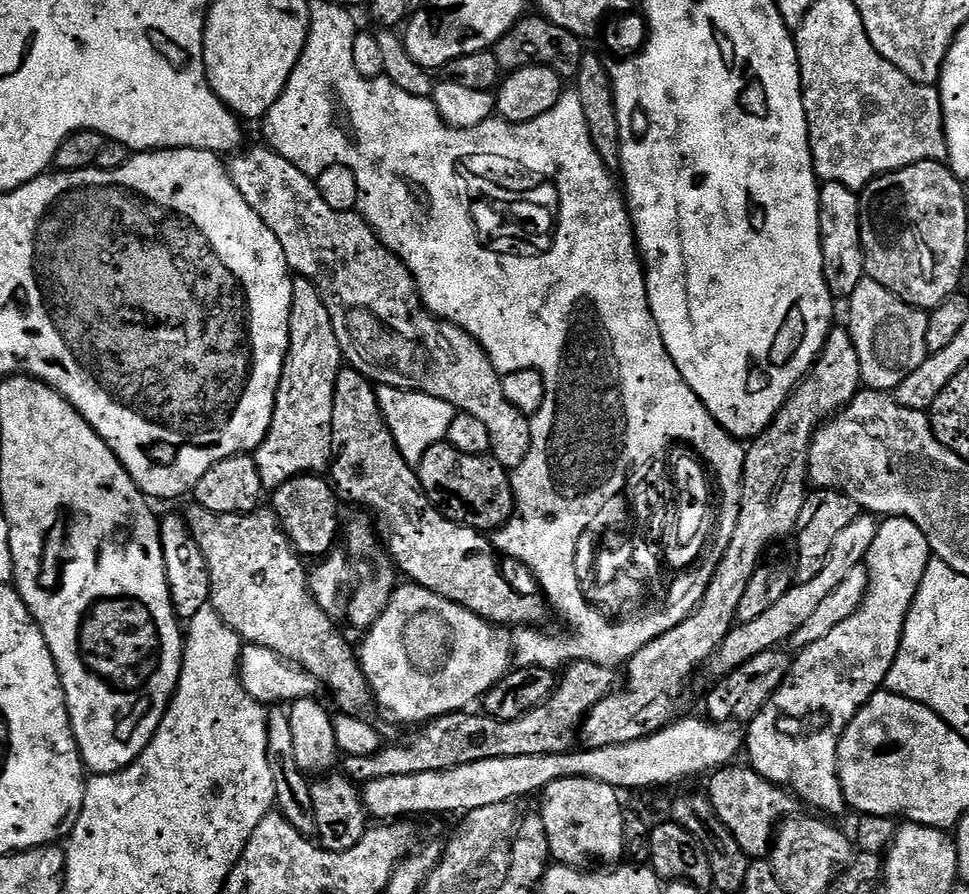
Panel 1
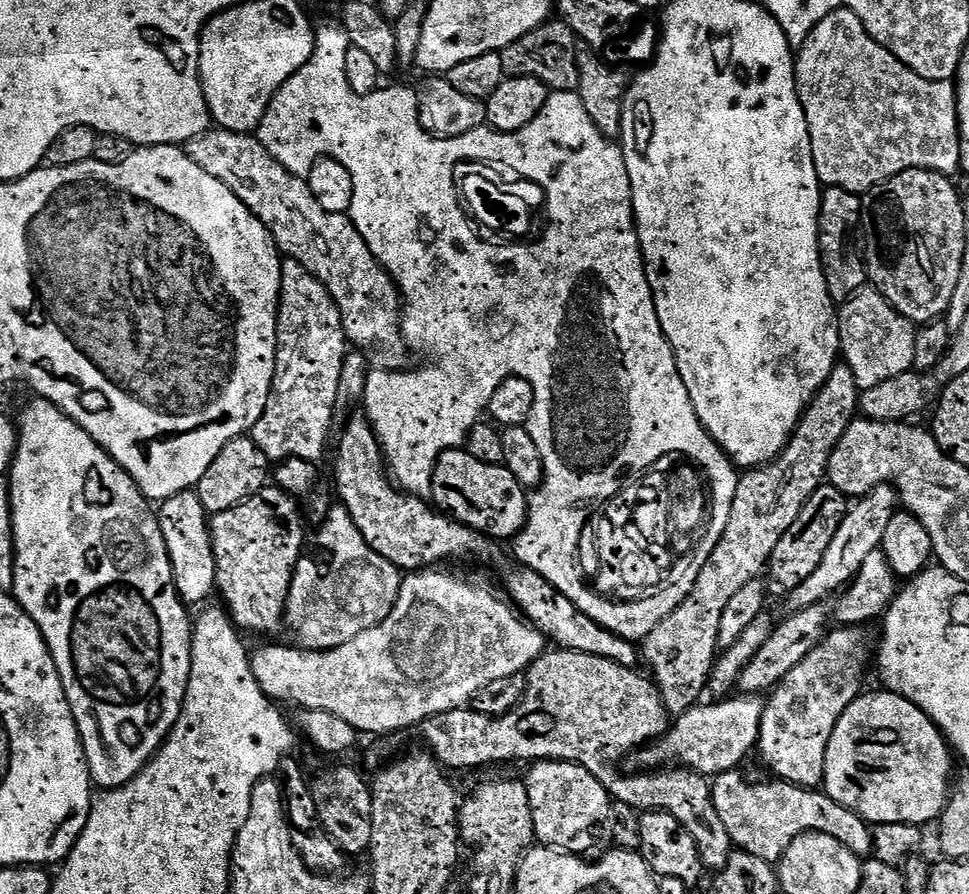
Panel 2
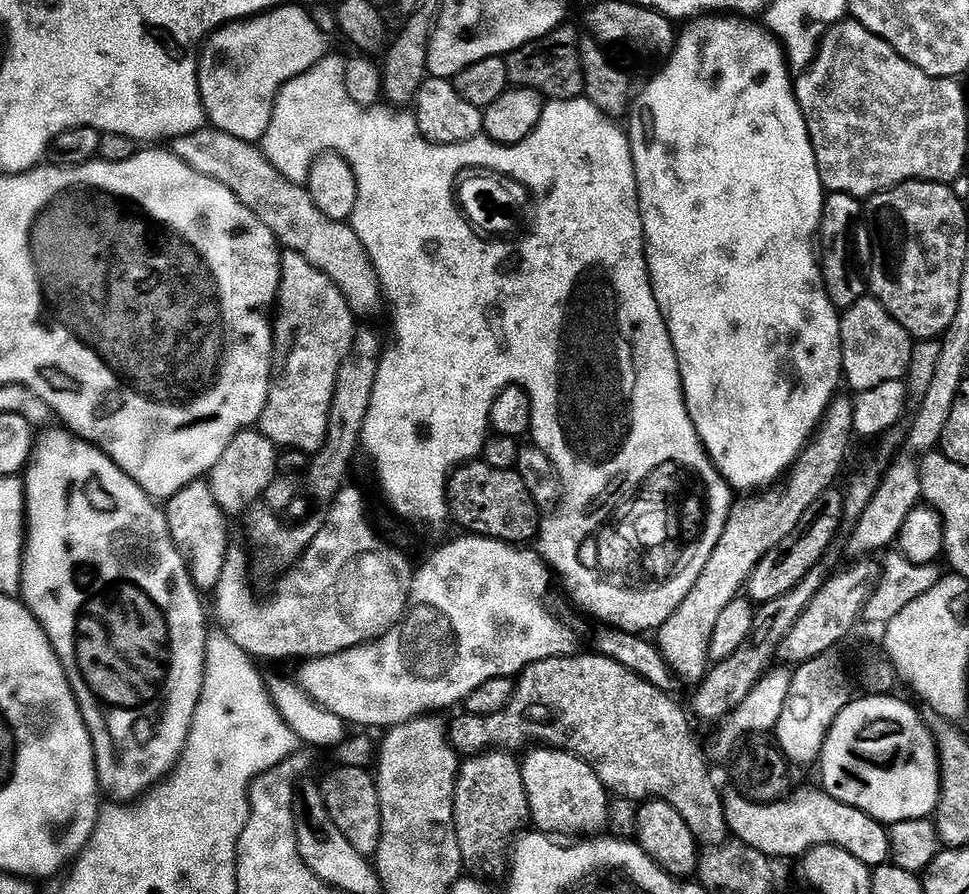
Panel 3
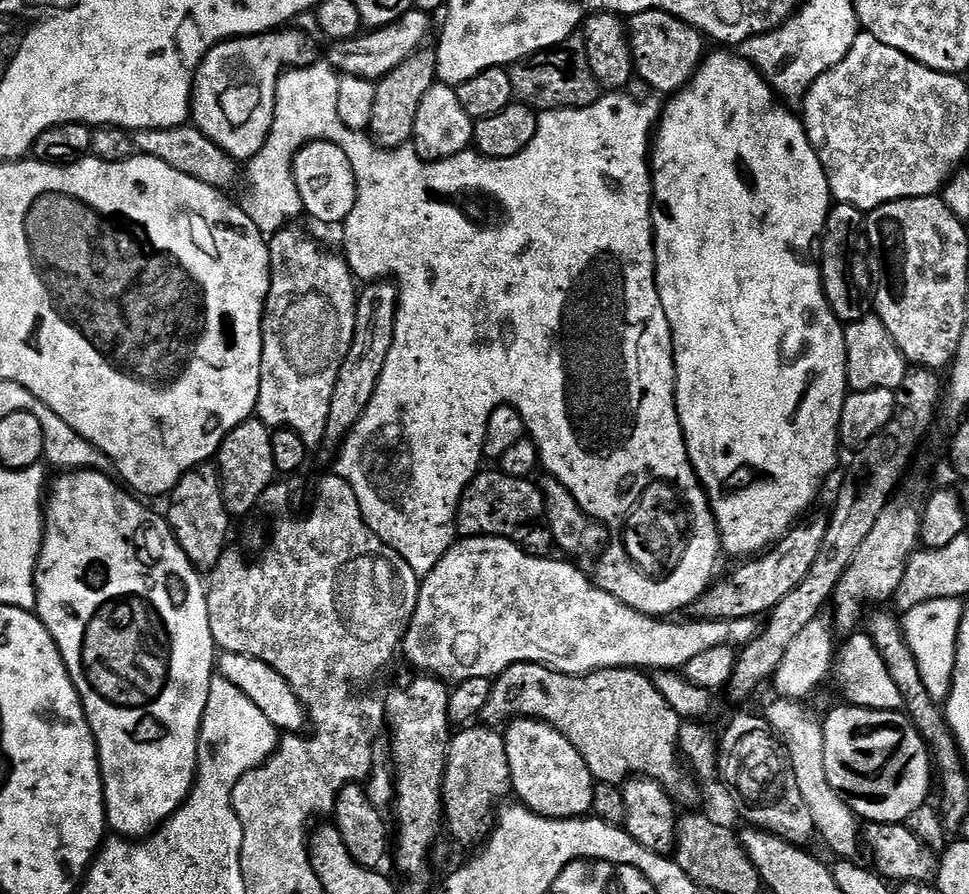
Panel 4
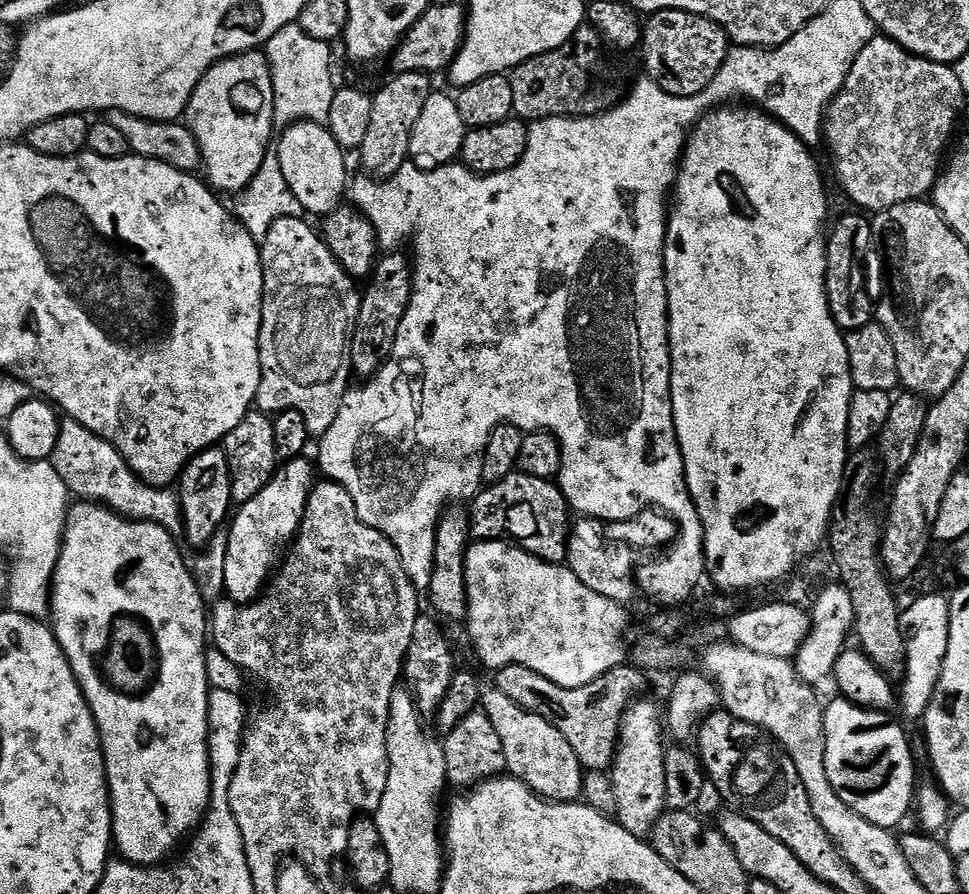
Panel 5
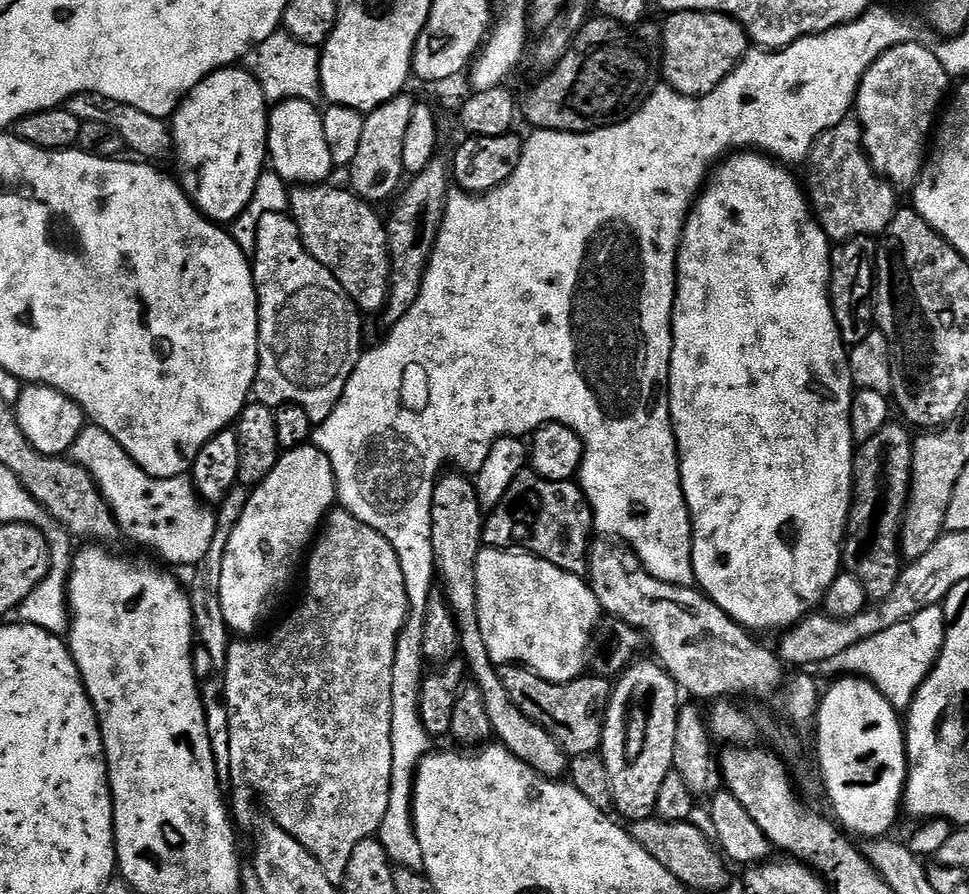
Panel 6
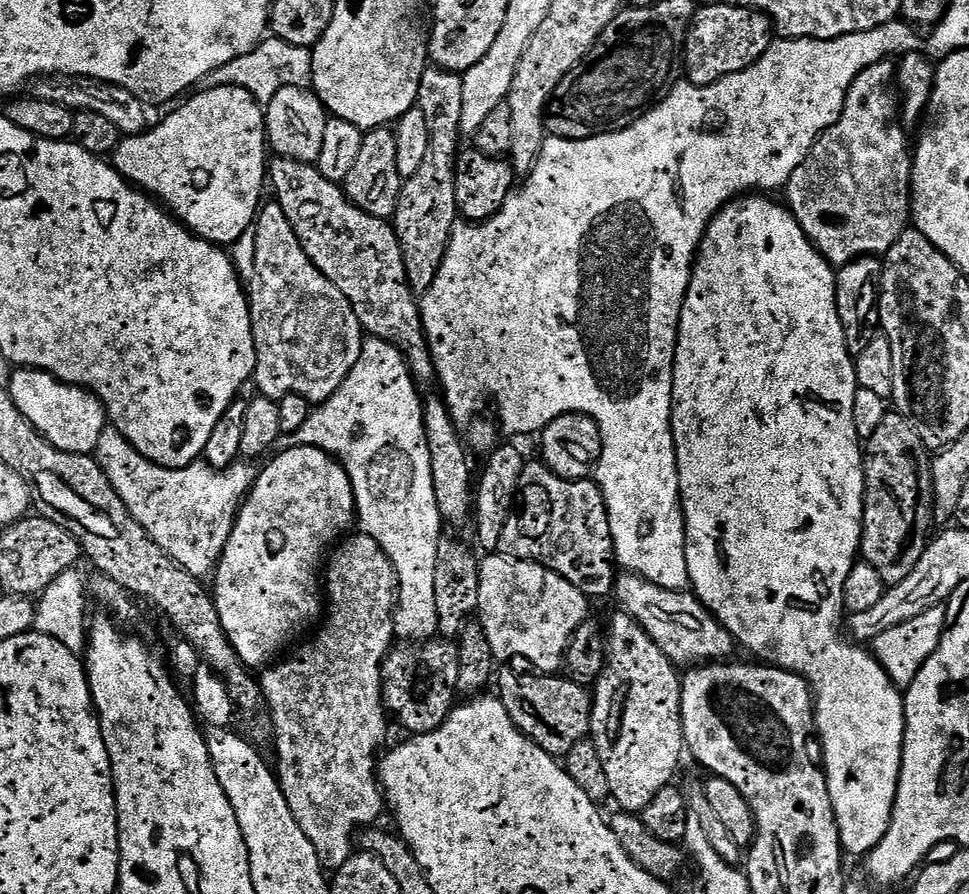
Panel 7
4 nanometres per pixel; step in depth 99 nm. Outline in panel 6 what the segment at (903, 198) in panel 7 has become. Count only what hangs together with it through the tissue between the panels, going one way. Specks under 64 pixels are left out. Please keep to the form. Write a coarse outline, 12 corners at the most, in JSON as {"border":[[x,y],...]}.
{"border":[[859,120],[810,150],[808,202],[829,241],[876,238],[898,192]]}

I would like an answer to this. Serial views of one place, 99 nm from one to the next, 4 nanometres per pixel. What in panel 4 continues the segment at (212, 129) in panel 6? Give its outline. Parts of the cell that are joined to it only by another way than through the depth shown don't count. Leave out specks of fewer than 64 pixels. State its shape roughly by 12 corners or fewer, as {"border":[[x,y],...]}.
{"border":[[288,26],[221,40],[196,69],[191,119],[247,162],[276,87],[317,63]]}

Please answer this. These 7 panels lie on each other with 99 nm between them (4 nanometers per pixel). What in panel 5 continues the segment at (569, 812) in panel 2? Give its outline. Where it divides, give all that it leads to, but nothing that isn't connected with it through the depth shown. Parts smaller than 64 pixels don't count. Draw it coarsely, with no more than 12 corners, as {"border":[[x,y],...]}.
{"border":[[482,692],[506,769],[543,800],[583,797],[586,769],[546,718]]}

